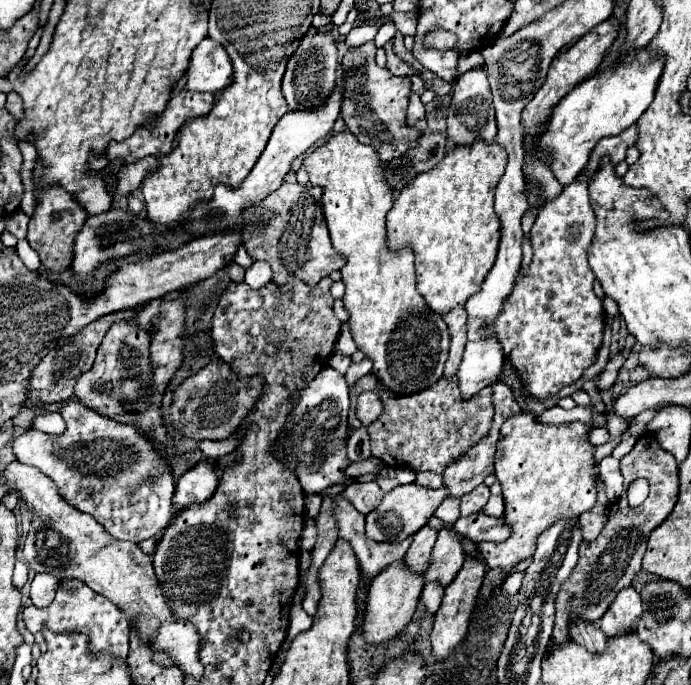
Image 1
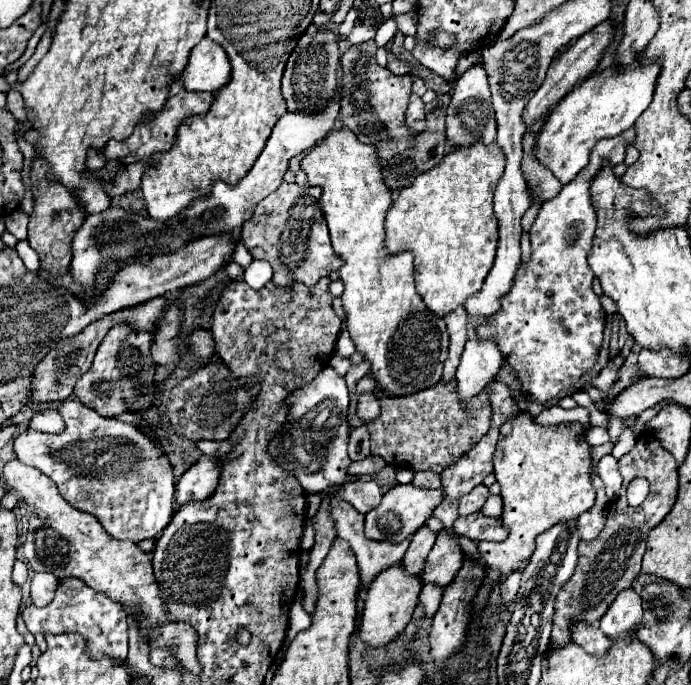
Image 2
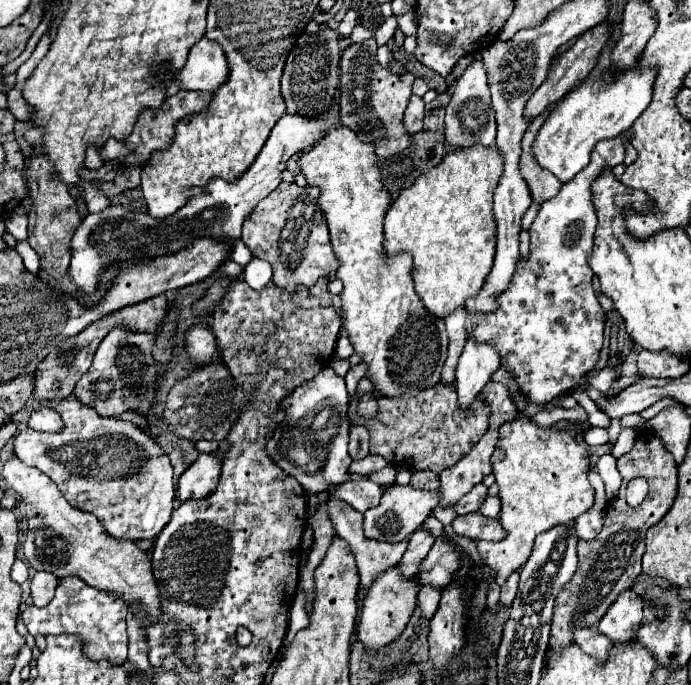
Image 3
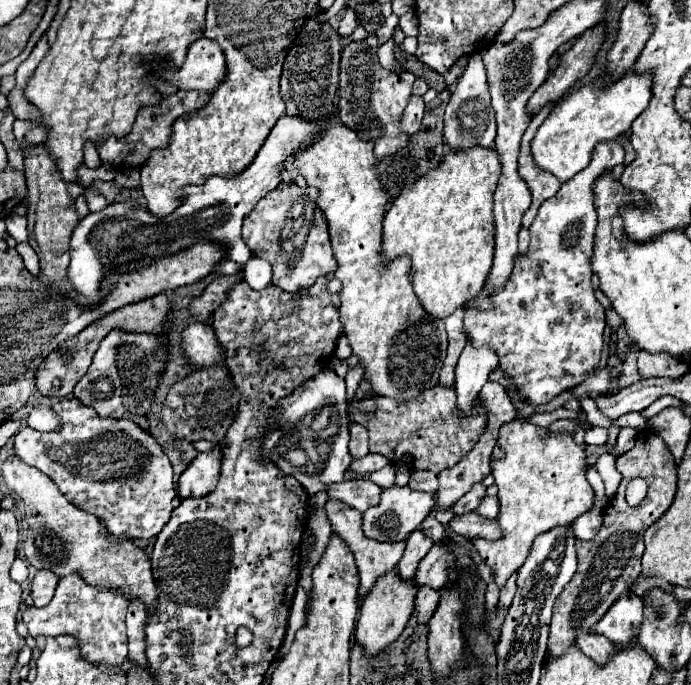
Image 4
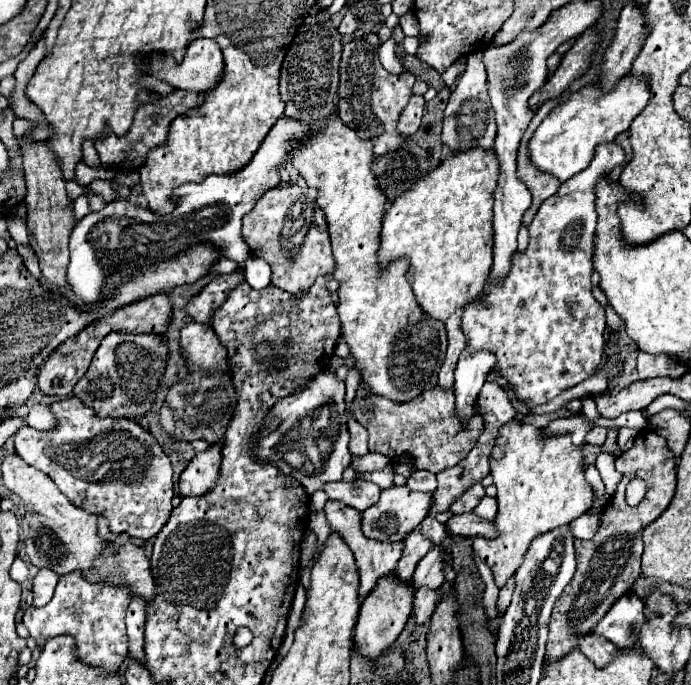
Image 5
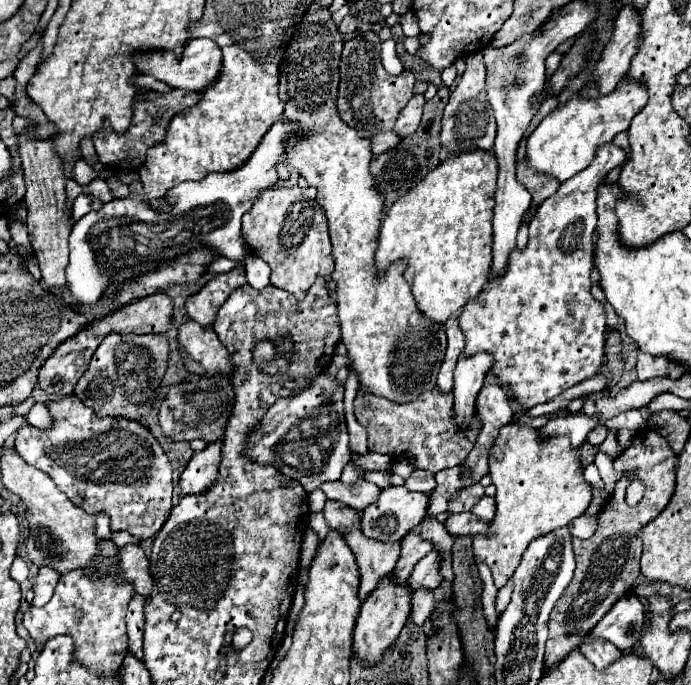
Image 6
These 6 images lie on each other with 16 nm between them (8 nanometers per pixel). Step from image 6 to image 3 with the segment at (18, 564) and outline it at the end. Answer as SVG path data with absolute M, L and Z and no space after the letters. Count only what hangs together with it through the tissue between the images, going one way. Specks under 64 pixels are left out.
M16 560L14 568L12 568L12 580L14 580L16 584L24 584L24 582L28 580L28 566L24 566L24 562Z

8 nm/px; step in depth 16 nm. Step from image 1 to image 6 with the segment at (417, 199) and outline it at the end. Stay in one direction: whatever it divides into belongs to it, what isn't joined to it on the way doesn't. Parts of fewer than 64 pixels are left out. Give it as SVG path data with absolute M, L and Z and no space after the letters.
M468 150L460 156L446 158L436 170L420 180L408 194L392 204L382 220L380 246L376 250L376 266L384 272L398 258L408 262L406 280L412 286L412 294L420 312L436 322L446 322L468 300L480 294L492 266L492 216L494 216L494 190L498 178L496 156L488 150Z

